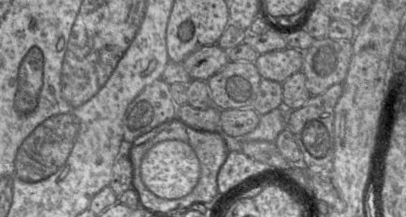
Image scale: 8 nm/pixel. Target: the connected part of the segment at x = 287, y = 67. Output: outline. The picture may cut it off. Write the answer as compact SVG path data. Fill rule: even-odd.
M287 47L259 54L256 67L264 79L283 83L291 75L302 71L303 52Z

